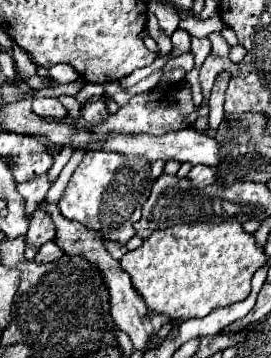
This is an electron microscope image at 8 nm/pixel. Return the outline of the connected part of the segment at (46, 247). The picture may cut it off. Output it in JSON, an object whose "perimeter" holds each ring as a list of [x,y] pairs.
{"perimeter":[[[48,241],[48,243],[44,243],[44,245],[38,249],[34,261],[36,261],[36,263],[50,263],[50,261],[56,261],[58,257],[62,257],[62,255],[64,255],[64,251],[62,251],[54,241]]]}

